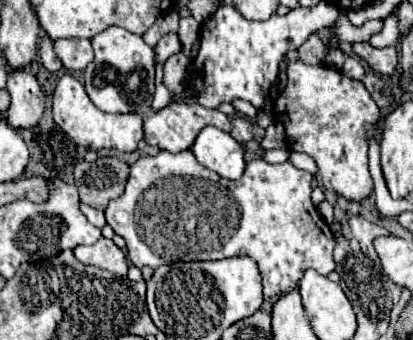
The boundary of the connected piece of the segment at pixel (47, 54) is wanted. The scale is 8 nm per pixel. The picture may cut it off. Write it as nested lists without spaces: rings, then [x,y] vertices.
[[[42,37],[40,49],[38,49],[38,57],[40,57],[42,65],[44,65],[50,73],[56,73],[56,71],[62,69],[62,63],[60,63],[60,59],[56,57],[56,53],[54,53],[54,49],[52,49],[52,41],[50,41],[48,37]]]

